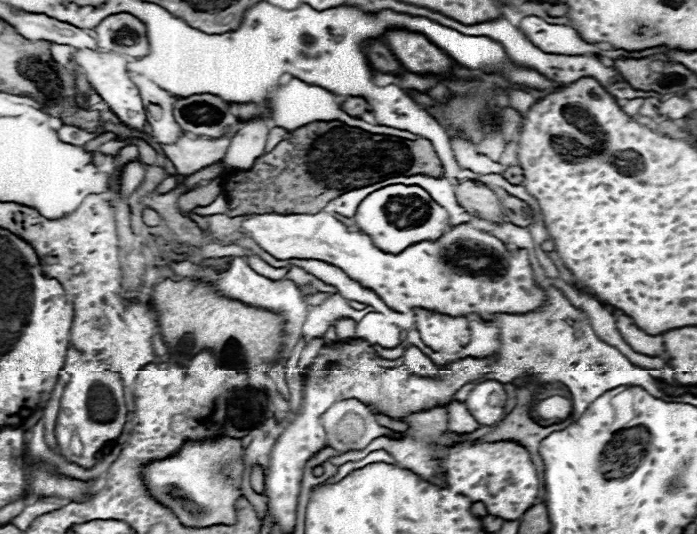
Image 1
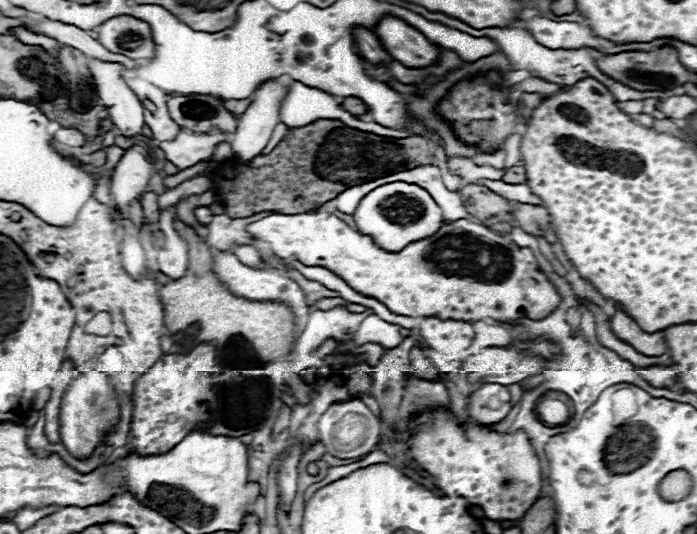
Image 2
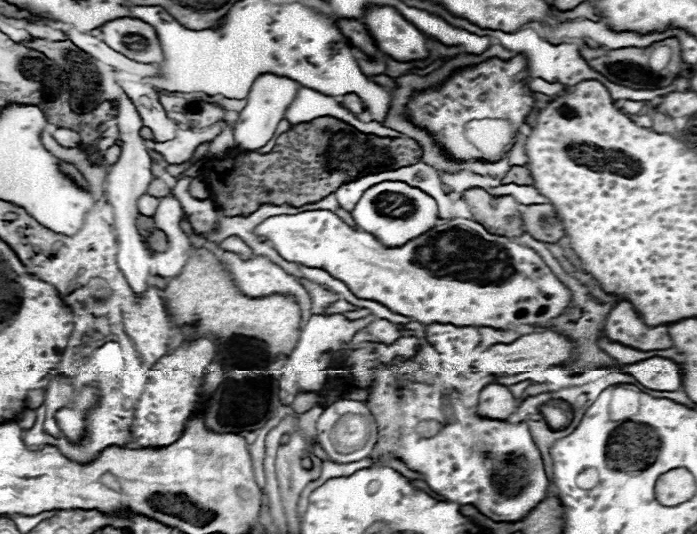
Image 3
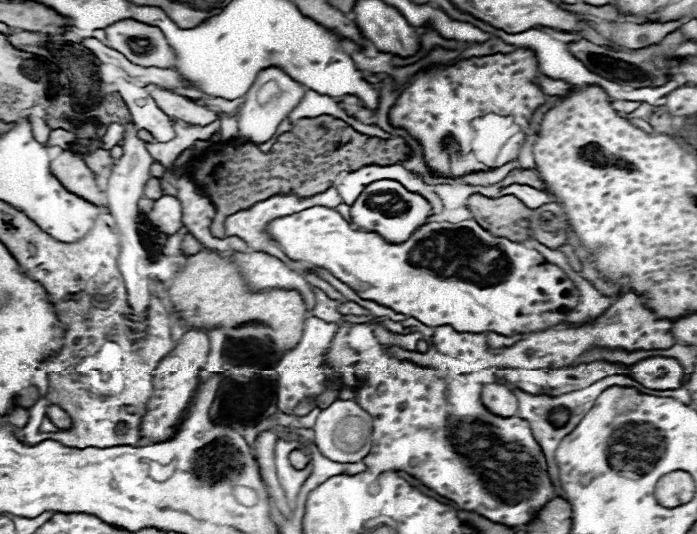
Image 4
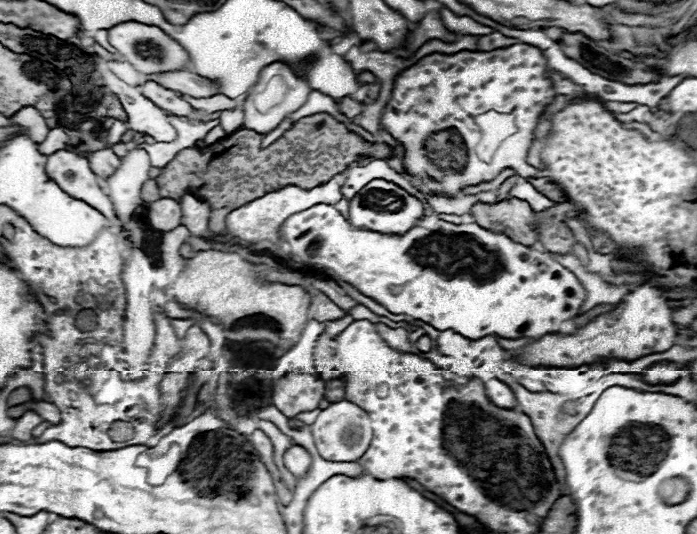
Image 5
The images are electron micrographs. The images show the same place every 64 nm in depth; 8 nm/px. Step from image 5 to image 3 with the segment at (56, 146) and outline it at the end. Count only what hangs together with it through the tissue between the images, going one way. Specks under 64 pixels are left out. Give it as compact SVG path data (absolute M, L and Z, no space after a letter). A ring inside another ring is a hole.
M58 128L58 130L54 132L54 138L56 138L56 142L58 142L60 146L64 146L64 148L76 148L76 146L80 144L78 132L68 130L68 128Z

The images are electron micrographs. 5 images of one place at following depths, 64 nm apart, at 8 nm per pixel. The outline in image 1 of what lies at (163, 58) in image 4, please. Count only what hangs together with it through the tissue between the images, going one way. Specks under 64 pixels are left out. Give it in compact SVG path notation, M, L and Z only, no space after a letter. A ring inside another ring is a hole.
M112 14L96 28L96 42L102 50L142 58L150 52L146 26L132 14Z

